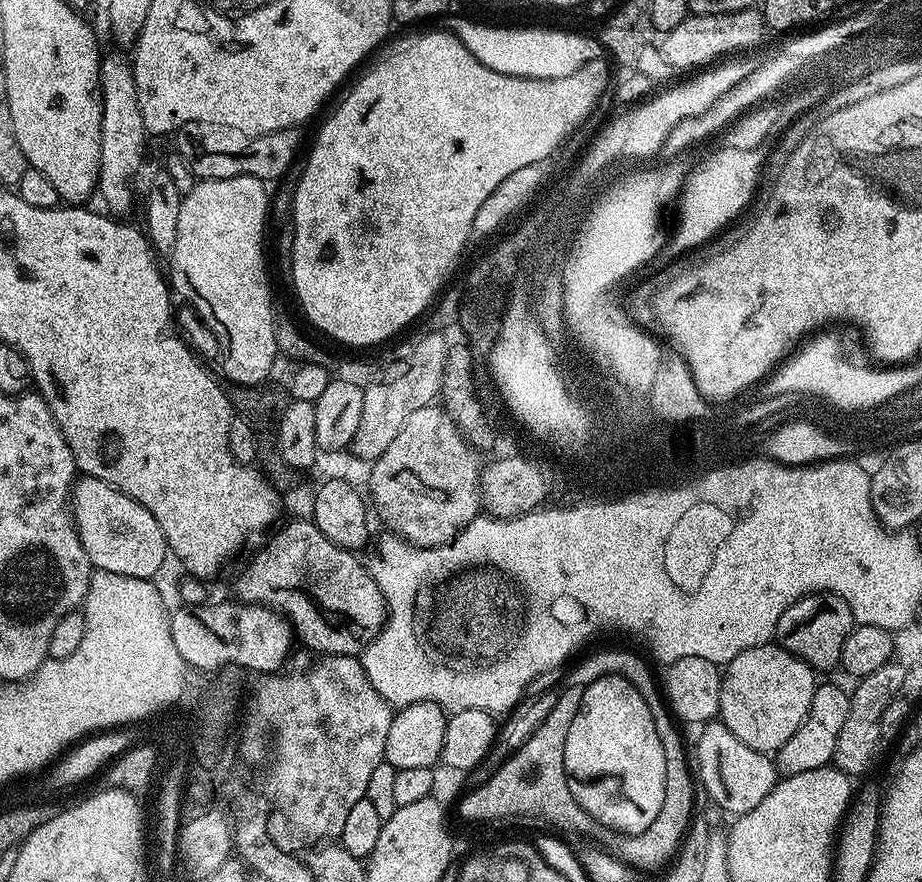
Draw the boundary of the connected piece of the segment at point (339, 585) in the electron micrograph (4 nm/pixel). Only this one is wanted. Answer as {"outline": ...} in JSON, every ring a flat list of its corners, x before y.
{"outline":[[292,518,288,522,271,533,260,556,241,570,236,580,241,597,237,597,245,604,263,604,283,616,292,625,295,639,313,653,324,652,320,654,325,657,359,653,383,630,388,618,382,590,371,571,360,565,355,551,330,542,311,520]]}

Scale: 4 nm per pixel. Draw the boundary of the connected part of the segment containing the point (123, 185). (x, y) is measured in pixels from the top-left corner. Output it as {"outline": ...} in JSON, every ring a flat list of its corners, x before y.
{"outline":[[105,55,100,61,100,101,102,102,102,138,100,139,100,183,98,196,104,199,103,207,109,213,128,212,132,208,132,179,144,164,144,147,150,141,149,133,144,131,142,110,138,106,138,90,134,82,131,63,120,56]]}

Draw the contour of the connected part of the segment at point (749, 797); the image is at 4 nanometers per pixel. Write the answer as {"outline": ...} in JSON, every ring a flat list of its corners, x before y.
{"outline":[[709,722,703,725,699,732,700,737,696,740,696,756,694,752,694,768,698,773,699,783,702,788,702,783,704,783,704,788,708,791,709,798,718,807,732,812,731,814,743,814,754,810,754,806,758,806,770,794,770,790,774,790,774,786,778,783,778,769,775,759,767,752,759,752,750,746,746,746,746,742,742,742,742,738,735,736,722,722]]}

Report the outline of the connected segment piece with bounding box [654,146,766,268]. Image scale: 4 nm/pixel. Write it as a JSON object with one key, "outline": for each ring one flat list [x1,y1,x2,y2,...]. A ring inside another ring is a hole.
{"outline":[[725,146,719,149,720,150,716,151,708,160,703,163,701,161,683,181,683,186,678,197,678,205,680,204,678,208,679,220,672,236,671,234,669,235,669,238,665,241,664,246,654,259,657,267,669,267,677,261,675,260,676,258,679,257,678,259,681,259,693,249,713,240,720,232,734,224,734,222,746,212,754,200,766,162,764,150,759,148,756,150,744,151,727,148]]}

